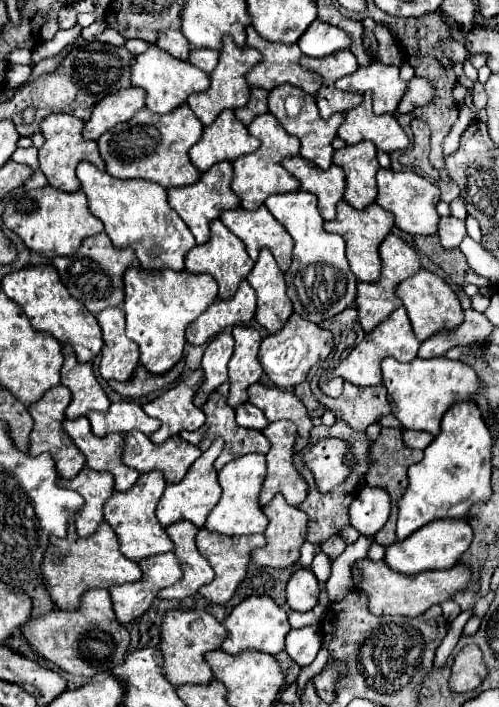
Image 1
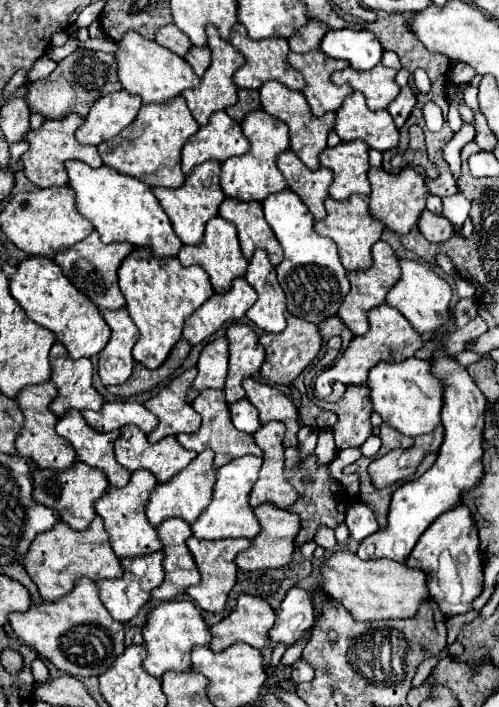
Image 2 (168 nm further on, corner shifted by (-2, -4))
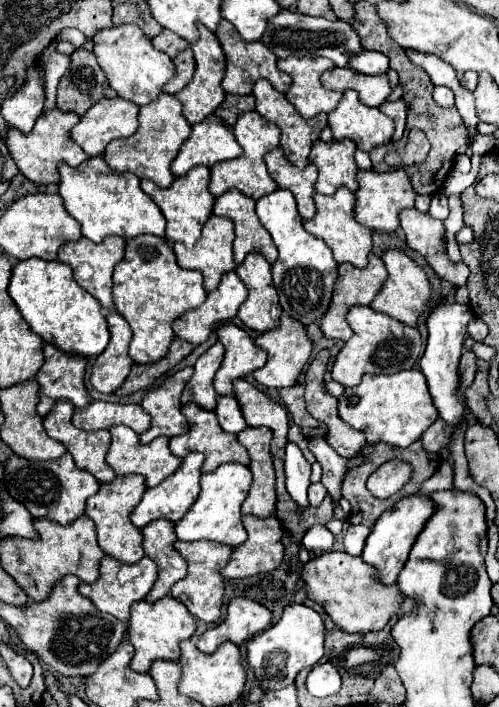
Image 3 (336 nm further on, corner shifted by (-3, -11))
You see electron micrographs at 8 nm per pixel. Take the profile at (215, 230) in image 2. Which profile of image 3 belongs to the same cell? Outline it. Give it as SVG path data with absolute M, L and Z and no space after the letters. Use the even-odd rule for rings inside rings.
M210 216L194 248L186 248L176 242L174 252L178 258L178 266L200 270L204 274L204 288L212 292L218 288L218 282L226 272L236 270L232 244L234 224L230 224L230 220L226 218Z

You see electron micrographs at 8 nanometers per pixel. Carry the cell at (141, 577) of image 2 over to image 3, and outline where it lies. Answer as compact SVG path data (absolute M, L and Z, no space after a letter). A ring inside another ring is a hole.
M106 556L100 564L100 578L94 584L80 584L78 590L82 596L90 598L100 612L108 612L120 622L128 622L130 606L138 600L144 600L156 580L158 580L158 566L150 558L142 558L138 564L126 564Z

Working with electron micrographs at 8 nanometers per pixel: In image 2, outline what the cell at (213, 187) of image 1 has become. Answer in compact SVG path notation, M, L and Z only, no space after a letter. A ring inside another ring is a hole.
M205 161L193 169L185 177L185 183L177 189L163 189L163 187L153 187L153 195L159 199L163 211L169 215L171 225L177 233L177 237L185 245L197 245L203 241L203 231L205 223L217 215L221 201L225 199L221 187L219 187L219 173L221 173L221 163L219 161Z

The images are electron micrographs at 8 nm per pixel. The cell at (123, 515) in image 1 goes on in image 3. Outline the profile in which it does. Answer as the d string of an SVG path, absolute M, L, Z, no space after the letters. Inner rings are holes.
M138 474L118 476L114 482L102 484L100 490L94 496L90 496L90 500L86 502L86 516L92 518L96 524L98 544L106 552L106 556L126 564L134 564L146 556L142 546L142 532L130 522L130 512L138 506L144 492L146 492L146 482L142 476Z

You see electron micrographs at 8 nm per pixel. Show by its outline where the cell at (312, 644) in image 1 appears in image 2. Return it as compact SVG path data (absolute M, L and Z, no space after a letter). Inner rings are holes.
M299 659L299 661L293 665L293 671L291 671L289 681L297 685L297 683L301 683L301 681L311 681L311 679L313 679L313 669L311 669L311 665L309 665L307 661Z

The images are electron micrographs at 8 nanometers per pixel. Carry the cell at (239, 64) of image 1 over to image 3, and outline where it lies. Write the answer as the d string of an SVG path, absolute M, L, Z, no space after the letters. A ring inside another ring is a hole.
M198 24L198 30L200 30L200 40L196 44L192 44L198 68L194 72L192 82L176 94L176 98L184 106L184 118L188 120L188 124L198 124L198 122L206 120L226 98L226 92L222 88L222 78L224 78L224 70L226 70L224 50L222 50L216 34L212 34L204 24Z

